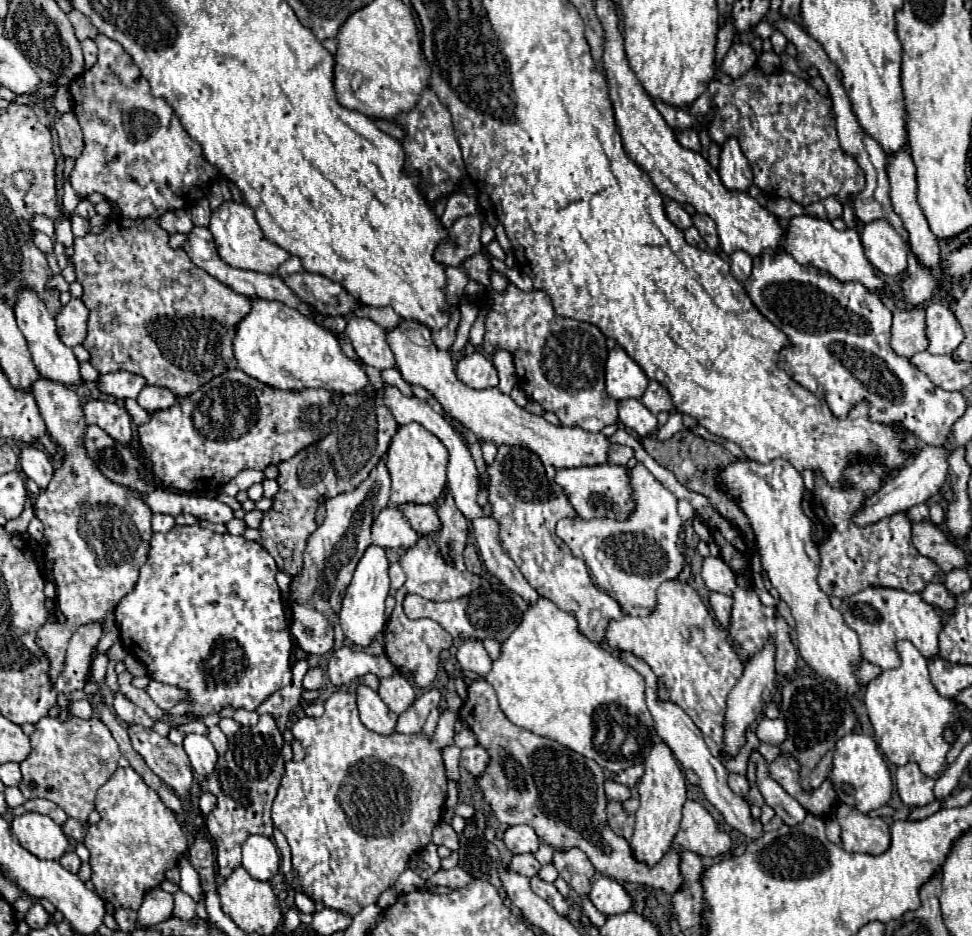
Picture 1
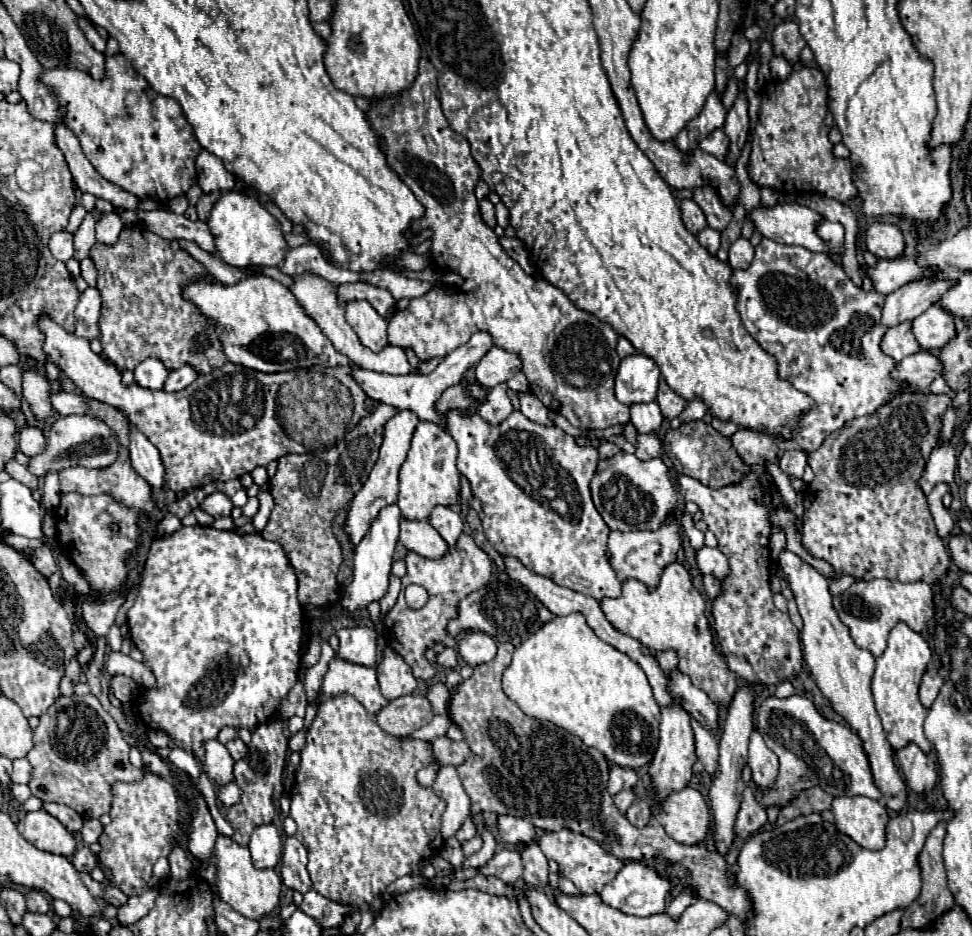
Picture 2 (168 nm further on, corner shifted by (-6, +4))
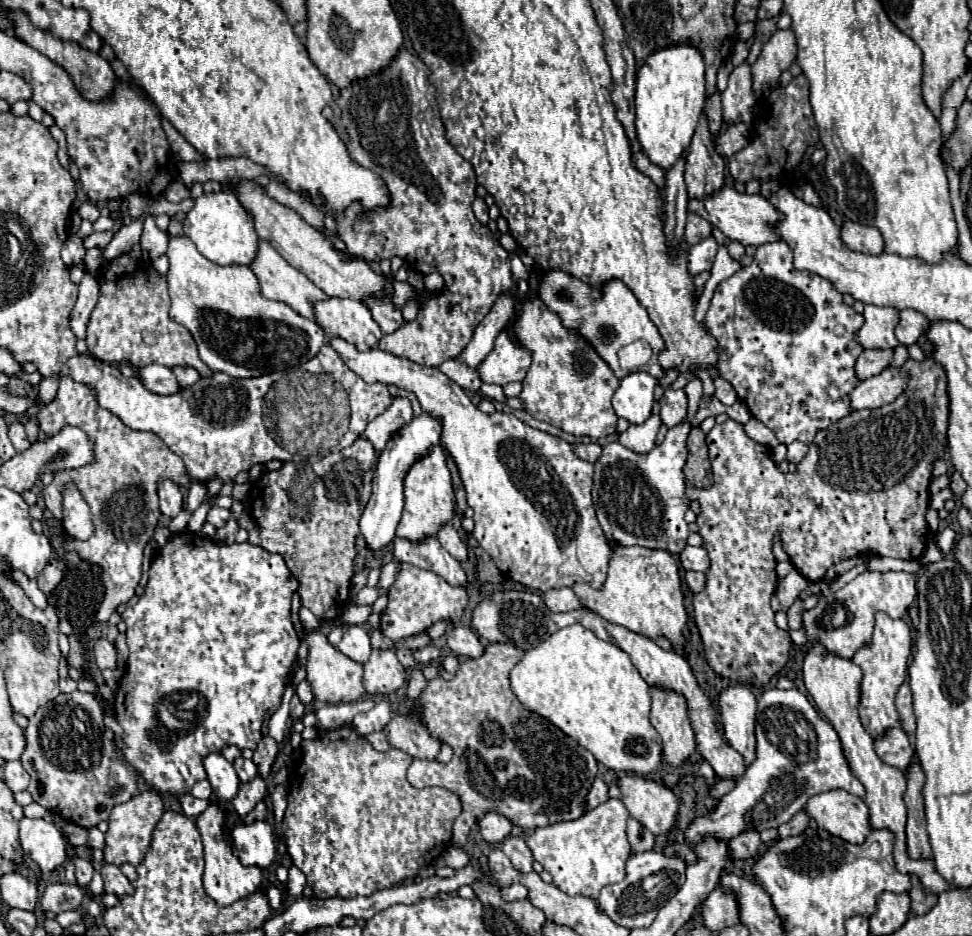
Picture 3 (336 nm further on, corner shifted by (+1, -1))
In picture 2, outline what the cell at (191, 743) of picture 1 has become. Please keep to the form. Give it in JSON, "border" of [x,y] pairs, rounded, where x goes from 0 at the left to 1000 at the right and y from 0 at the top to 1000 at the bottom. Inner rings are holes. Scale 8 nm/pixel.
{"border":[[[211,791],[209,797],[211,797],[209,816],[213,829],[225,840],[236,838],[240,833],[240,812],[234,799],[225,791]]]}

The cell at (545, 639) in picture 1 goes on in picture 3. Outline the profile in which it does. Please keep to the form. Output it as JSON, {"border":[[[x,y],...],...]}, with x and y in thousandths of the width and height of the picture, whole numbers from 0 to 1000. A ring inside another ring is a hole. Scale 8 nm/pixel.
{"border":[[[599,668],[580,670],[558,685],[553,691],[541,696],[539,704],[525,719],[525,732],[529,743],[541,757],[562,766],[584,787],[593,790],[601,800],[605,800],[613,809],[613,813],[617,813],[626,822],[652,828],[669,828],[681,822],[681,792],[667,768],[669,732],[658,723],[646,698],[626,685],[615,683],[607,672],[601,672]]]}

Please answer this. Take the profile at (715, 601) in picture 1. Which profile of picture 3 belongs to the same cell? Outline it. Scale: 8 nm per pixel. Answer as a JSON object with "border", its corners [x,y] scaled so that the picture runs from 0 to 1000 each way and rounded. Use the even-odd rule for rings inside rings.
{"border":[[[706,610],[706,625],[714,631],[714,634],[718,634],[718,631],[722,631],[724,629],[724,623],[726,623],[726,616],[724,616],[724,612],[720,612],[720,610]]]}

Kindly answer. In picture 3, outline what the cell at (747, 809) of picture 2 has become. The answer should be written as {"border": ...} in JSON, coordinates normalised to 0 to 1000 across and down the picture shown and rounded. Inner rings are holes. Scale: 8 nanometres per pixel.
{"border":[[[767,888],[749,901],[749,909],[753,918],[772,918],[780,911],[782,903],[784,903],[782,892],[778,888]]]}

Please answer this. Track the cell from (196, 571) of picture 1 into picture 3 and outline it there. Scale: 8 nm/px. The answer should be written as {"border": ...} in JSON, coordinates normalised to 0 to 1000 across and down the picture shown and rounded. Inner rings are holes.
{"border":[[[189,569],[179,572],[165,587],[154,606],[150,634],[126,655],[126,661],[132,668],[130,683],[134,700],[128,717],[130,734],[123,728],[117,749],[119,770],[128,779],[123,794],[119,790],[119,798],[128,813],[140,822],[156,843],[185,851],[195,847],[200,837],[212,830],[208,819],[212,807],[226,804],[233,796],[263,800],[272,772],[288,755],[292,732],[309,691],[307,676],[298,663],[298,640],[305,629],[307,621],[296,610],[292,597],[265,582],[257,582],[255,578],[226,582],[214,574]],[[181,738],[208,743],[214,760],[206,779],[202,777],[198,785],[187,785],[185,798],[175,796],[175,792],[160,792],[160,783],[156,783],[156,779],[160,779],[156,766],[160,766],[163,749]]]}

